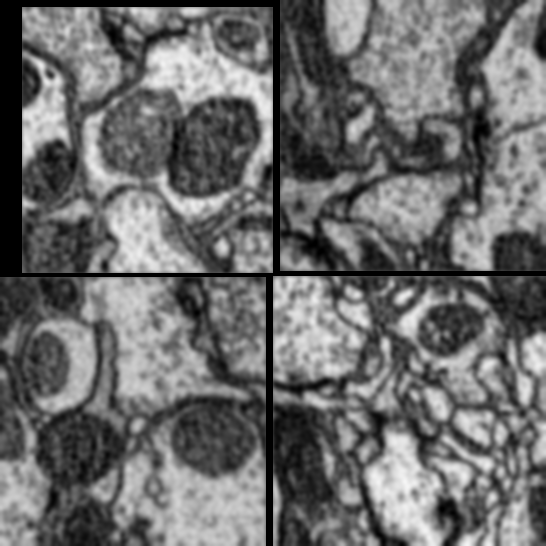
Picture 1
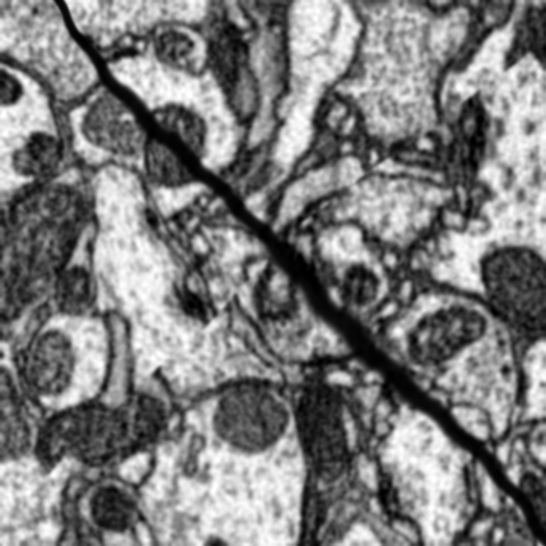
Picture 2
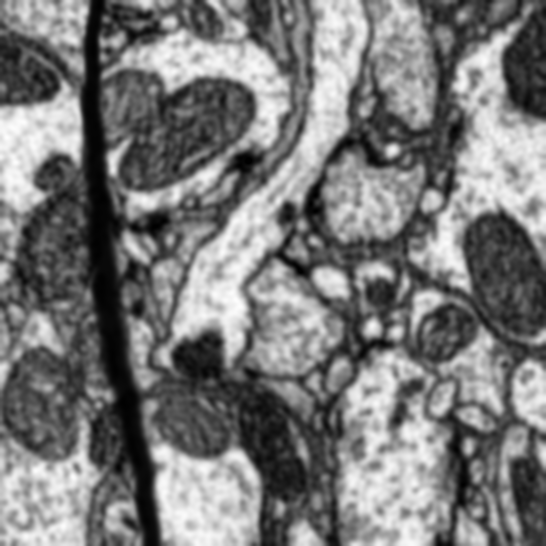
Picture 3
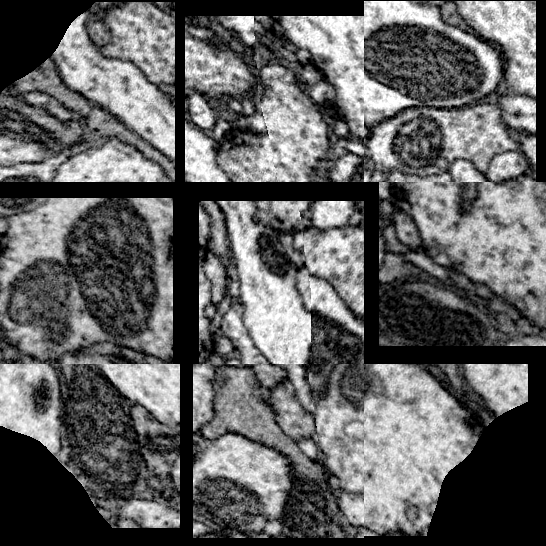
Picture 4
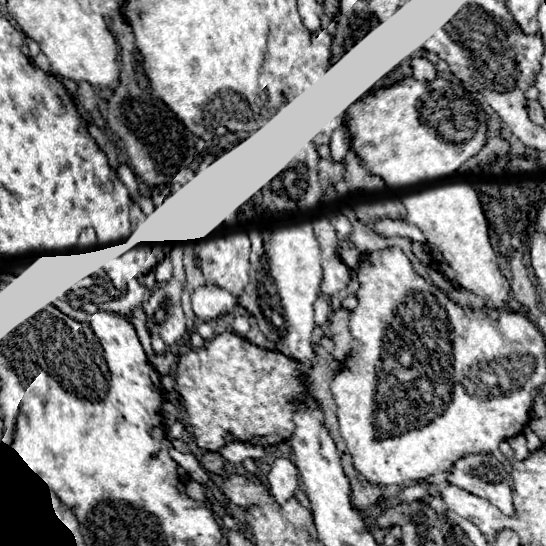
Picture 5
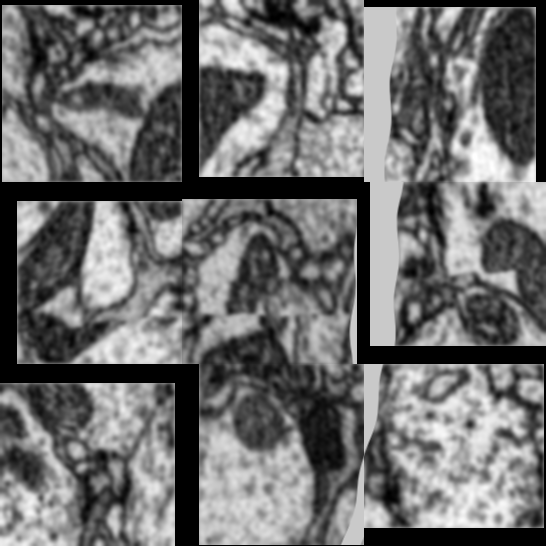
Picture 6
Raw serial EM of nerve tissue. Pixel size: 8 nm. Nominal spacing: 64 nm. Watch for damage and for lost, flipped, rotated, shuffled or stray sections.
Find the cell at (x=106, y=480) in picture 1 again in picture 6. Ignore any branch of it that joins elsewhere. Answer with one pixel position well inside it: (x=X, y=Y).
(x=115, y=519)

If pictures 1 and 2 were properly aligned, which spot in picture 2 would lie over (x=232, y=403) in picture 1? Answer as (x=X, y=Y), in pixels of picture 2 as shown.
(x=269, y=385)

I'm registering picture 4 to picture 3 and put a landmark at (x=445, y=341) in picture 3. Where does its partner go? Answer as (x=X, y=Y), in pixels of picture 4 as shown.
(x=423, y=147)

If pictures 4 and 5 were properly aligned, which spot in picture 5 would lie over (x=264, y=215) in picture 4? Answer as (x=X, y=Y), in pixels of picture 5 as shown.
(x=276, y=367)

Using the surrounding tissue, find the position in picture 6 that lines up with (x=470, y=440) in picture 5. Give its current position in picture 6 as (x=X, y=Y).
(x=154, y=48)

